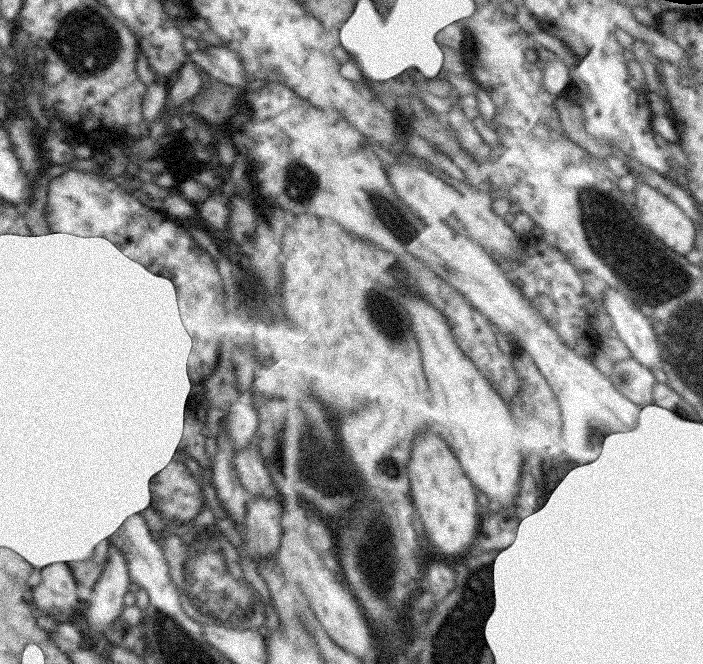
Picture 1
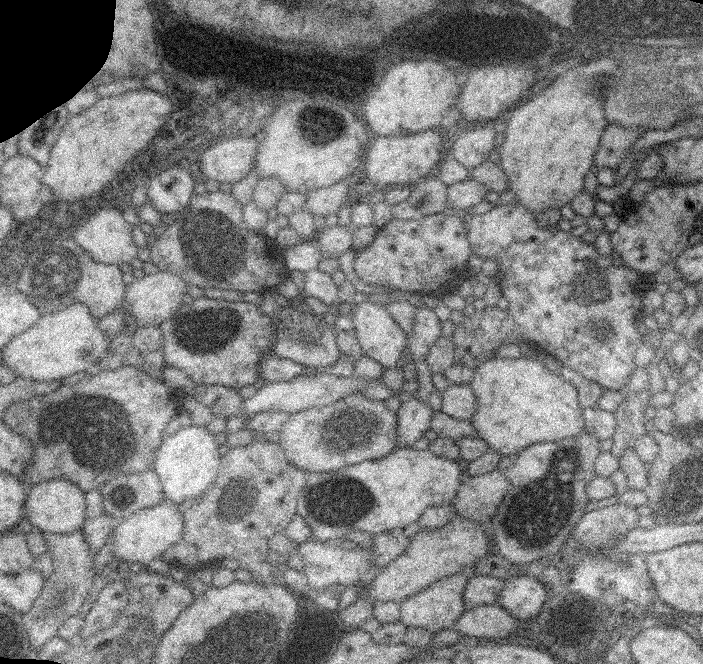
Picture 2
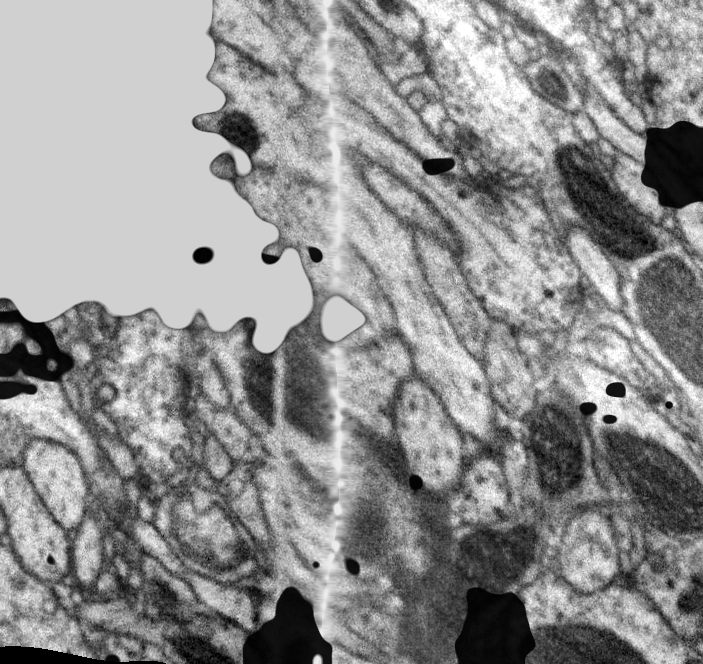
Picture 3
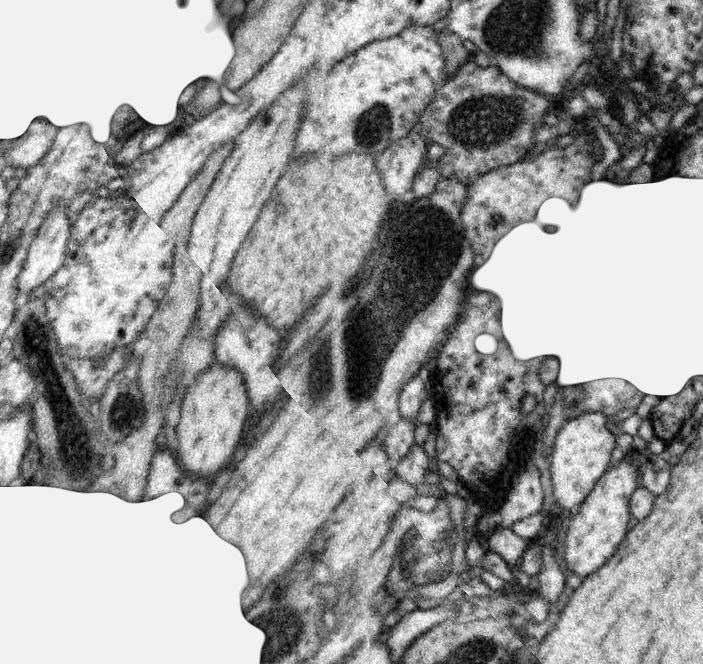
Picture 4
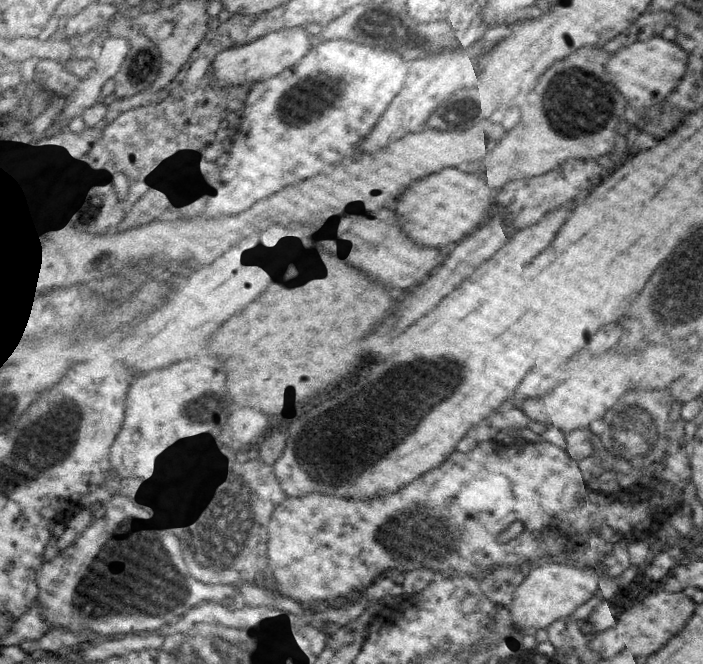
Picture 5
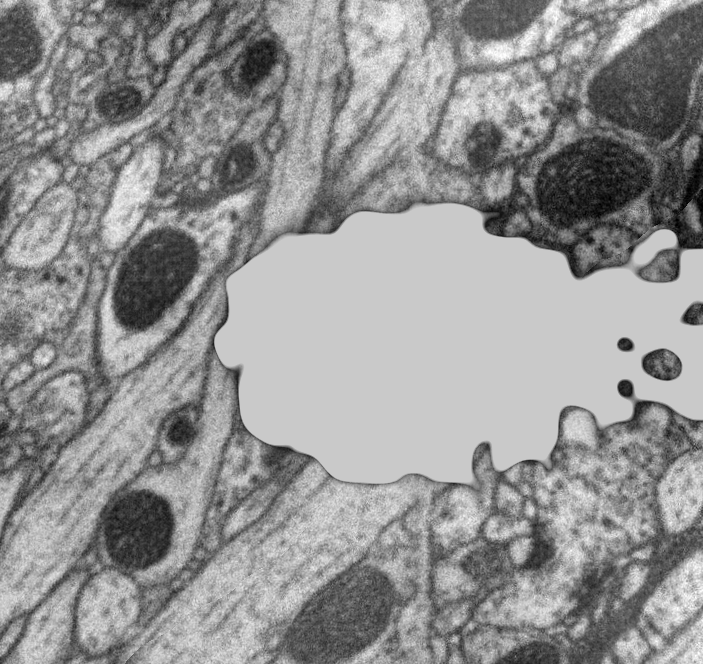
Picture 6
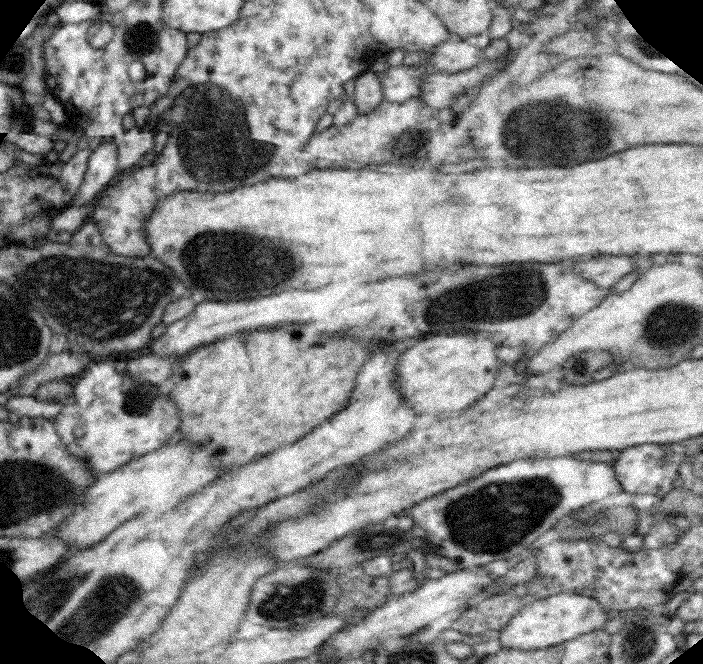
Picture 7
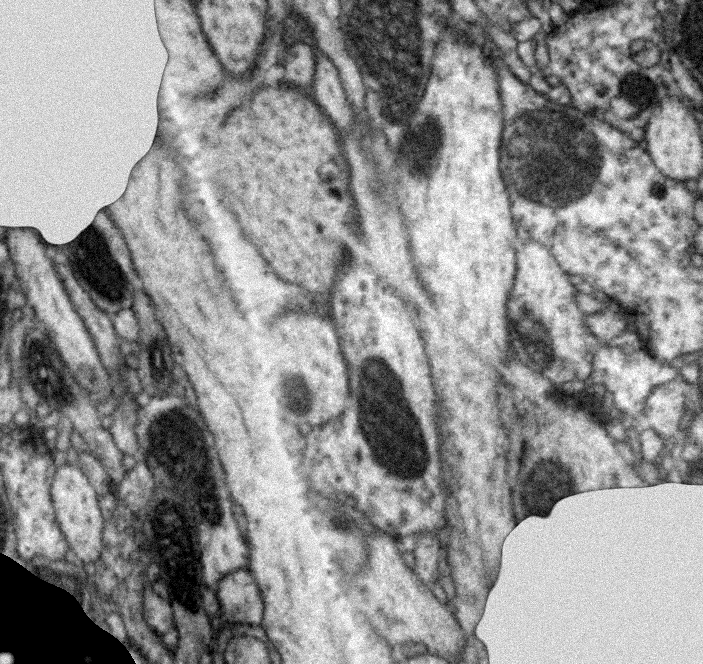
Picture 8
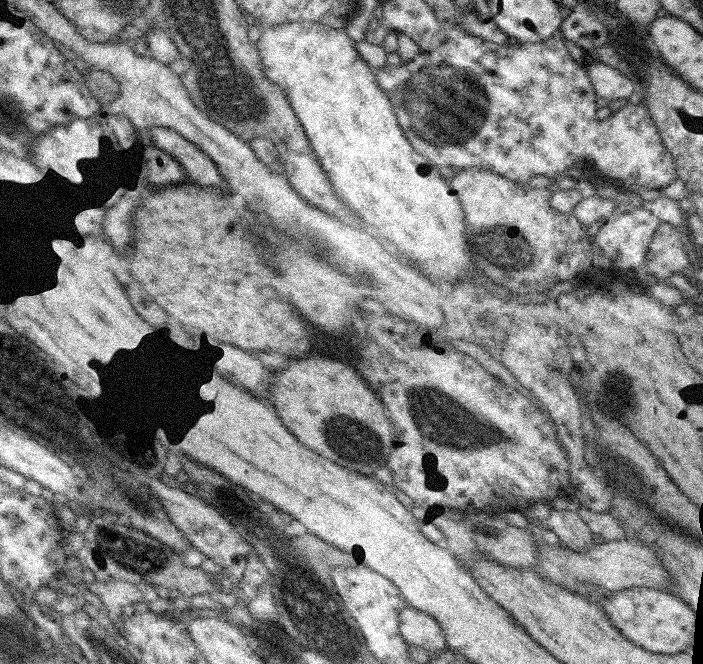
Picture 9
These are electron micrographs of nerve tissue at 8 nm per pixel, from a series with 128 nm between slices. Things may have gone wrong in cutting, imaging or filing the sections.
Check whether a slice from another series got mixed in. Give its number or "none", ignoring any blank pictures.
2

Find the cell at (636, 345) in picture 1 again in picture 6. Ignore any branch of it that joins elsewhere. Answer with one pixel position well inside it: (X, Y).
(135, 185)

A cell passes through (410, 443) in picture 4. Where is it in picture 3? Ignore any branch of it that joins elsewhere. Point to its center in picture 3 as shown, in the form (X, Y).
(230, 434)

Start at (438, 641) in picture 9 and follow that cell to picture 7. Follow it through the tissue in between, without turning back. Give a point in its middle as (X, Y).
(652, 467)

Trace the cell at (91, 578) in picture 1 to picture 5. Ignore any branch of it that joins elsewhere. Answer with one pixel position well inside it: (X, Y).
(552, 592)

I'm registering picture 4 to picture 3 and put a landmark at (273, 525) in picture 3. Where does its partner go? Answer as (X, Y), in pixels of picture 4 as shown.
(370, 545)

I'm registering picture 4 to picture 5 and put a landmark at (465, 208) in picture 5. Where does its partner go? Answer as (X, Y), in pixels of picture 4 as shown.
(220, 411)

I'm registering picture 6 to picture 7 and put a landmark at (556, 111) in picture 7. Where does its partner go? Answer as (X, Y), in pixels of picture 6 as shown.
(362, 623)

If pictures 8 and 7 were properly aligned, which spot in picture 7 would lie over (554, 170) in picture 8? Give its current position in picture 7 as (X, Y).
(215, 125)

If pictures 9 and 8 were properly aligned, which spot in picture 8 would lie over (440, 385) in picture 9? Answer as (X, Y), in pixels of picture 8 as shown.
(397, 391)

